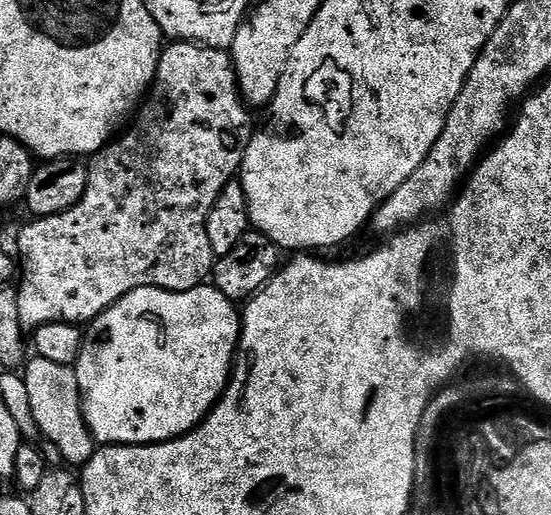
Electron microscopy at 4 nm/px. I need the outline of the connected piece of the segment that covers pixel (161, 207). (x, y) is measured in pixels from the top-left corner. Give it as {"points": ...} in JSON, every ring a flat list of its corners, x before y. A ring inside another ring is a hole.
{"points":[[175,41,166,44,161,51,157,80,153,82,143,104,136,110,137,122,133,126,130,124,116,139,110,140,104,149,92,154,88,162,89,178,87,191,83,191,83,199,79,199,75,207,59,215,30,220,30,225,23,226,21,234,17,237,18,254,16,253,16,256,19,258,21,285,18,284,16,290,19,295,19,319,26,330,36,331,47,323,71,323,80,326,82,323,91,322,103,311,110,309,123,295,143,287,182,293,202,284,207,275,212,274,215,260,211,251,211,242,207,239,207,215,211,207,215,207,215,199,219,199,219,191,223,191,227,182,234,180,241,172,241,164,255,132,255,124,253,125,252,119,249,118,248,111,250,112,241,96,241,90,237,88,237,72,229,49,197,45,194,41]]}

